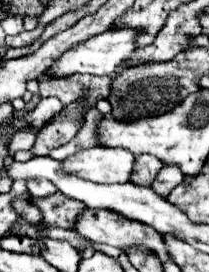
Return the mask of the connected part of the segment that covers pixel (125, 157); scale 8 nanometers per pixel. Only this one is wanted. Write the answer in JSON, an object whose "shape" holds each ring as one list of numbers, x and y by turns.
{"shape":[[88,148,62,160,62,172,96,184,124,184,134,168,134,156,126,148]]}

